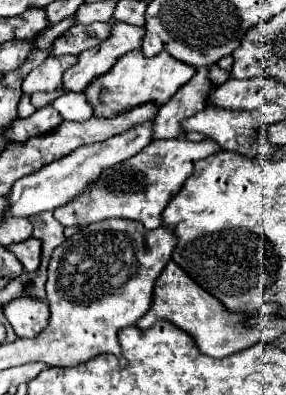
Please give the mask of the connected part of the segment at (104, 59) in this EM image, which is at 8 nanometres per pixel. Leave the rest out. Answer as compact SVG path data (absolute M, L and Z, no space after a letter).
M116 20L110 22L112 22L112 36L104 40L100 46L94 46L92 50L80 54L78 64L64 72L62 78L64 92L84 92L88 84L94 78L106 74L122 54L128 54L142 46L142 38L144 38L142 28Z

